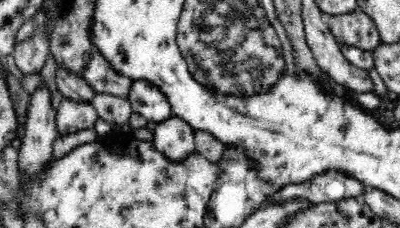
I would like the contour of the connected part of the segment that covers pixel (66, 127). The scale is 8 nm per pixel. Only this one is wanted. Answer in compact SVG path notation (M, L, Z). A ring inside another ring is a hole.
M64 99L55 117L57 133L59 136L66 136L66 134L74 134L78 130L93 128L94 121L99 116L92 104L80 104Z

